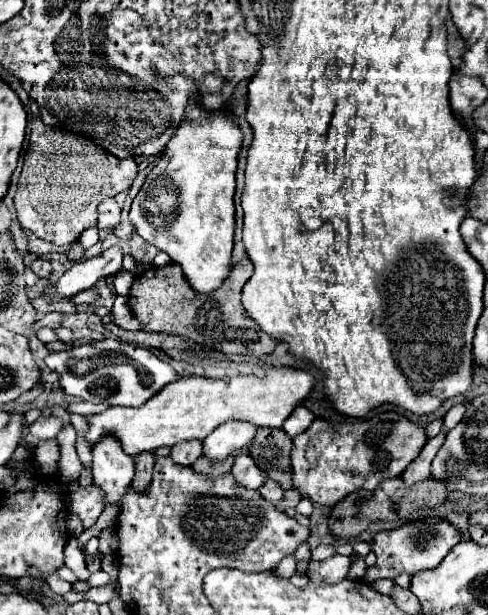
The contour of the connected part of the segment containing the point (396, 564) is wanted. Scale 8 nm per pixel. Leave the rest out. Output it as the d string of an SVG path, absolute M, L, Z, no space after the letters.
M428 516L422 520L410 520L406 524L402 524L400 528L394 530L384 530L378 532L372 540L372 552L378 556L376 566L370 568L364 576L364 580L368 580L370 584L374 584L380 578L396 578L400 574L408 574L414 576L422 570L430 570L434 566L438 566L444 556L462 540L462 534L456 526L452 526L446 518L440 516Z

